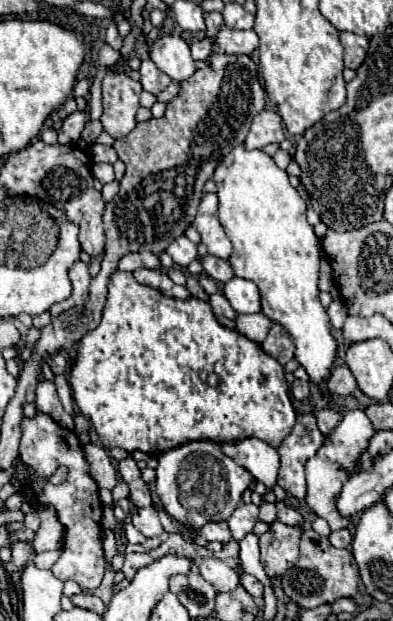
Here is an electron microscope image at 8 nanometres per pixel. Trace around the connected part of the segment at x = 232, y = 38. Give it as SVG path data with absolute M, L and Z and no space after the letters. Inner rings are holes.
M220 28L216 38L216 48L226 54L252 54L258 48L258 34L254 30L228 30Z

